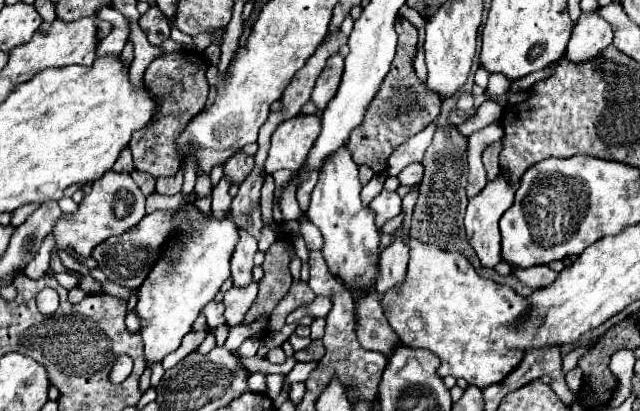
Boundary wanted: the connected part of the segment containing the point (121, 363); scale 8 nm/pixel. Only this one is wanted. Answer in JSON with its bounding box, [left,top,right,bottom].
[109,355,133,383]

